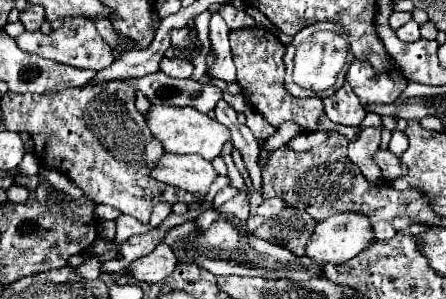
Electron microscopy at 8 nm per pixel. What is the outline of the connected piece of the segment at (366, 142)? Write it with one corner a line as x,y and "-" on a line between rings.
384,126
381,127
368,127
364,129
356,141
352,141
348,145
348,155
350,155
350,161
354,165
358,165
358,169
362,171
362,175
368,179
370,185
378,187
380,181
382,183
390,183
382,177
382,173
378,171
378,165
374,163
374,153
378,151
380,147
380,131
382,131

